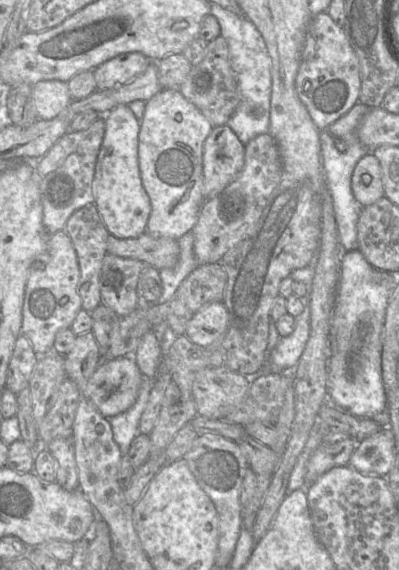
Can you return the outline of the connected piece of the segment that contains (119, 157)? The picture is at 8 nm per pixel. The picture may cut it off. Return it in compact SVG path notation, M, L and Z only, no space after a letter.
M119 105L99 117L105 119L106 127L93 180L94 204L111 235L120 239L135 238L147 232L152 208L139 168L140 121L128 105Z

